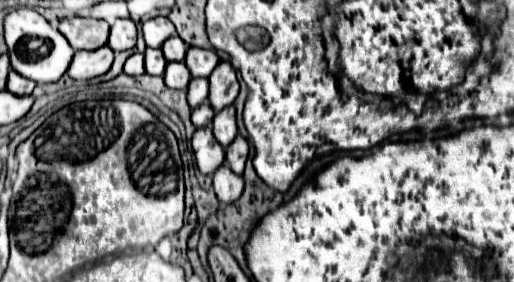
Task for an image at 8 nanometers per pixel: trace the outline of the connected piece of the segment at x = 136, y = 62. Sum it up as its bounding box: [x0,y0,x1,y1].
[125,52,145,76]

